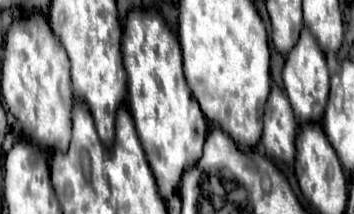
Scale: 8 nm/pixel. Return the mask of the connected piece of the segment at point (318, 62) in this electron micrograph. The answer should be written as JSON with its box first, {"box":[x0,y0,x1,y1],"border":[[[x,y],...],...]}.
{"box":[284,28,330,124],"border":[[[308,28],[302,30],[298,44],[290,50],[286,64],[284,64],[284,90],[290,98],[290,104],[294,108],[294,114],[298,118],[300,124],[306,122],[322,122],[324,116],[324,104],[328,102],[328,80],[330,80],[330,72],[328,72],[328,64],[326,64],[326,56],[324,52],[320,52],[320,46],[316,44],[316,40],[312,40],[312,32],[308,32]]]}

